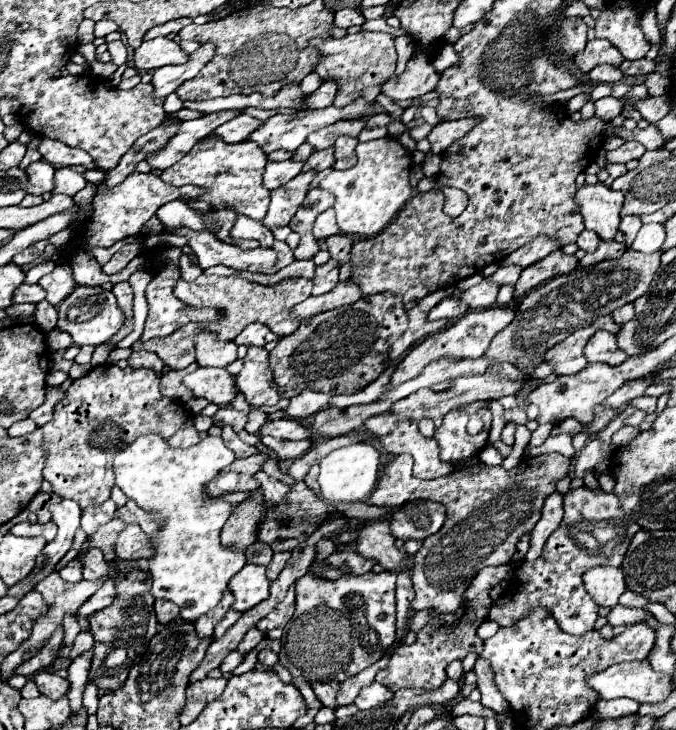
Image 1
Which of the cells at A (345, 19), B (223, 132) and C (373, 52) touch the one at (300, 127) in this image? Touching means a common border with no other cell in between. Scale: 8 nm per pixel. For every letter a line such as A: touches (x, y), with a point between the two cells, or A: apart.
A: apart
B: touches (254, 129)
C: touches (353, 101)

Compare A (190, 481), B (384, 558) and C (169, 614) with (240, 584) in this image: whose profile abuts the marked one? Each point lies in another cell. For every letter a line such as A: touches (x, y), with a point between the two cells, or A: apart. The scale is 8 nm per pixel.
A: touches (233, 575)
B: apart
C: apart

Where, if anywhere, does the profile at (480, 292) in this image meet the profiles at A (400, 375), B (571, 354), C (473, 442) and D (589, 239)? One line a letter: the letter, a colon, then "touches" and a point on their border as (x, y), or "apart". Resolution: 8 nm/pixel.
A: touches (481, 308)
B: apart
C: apart
D: apart

